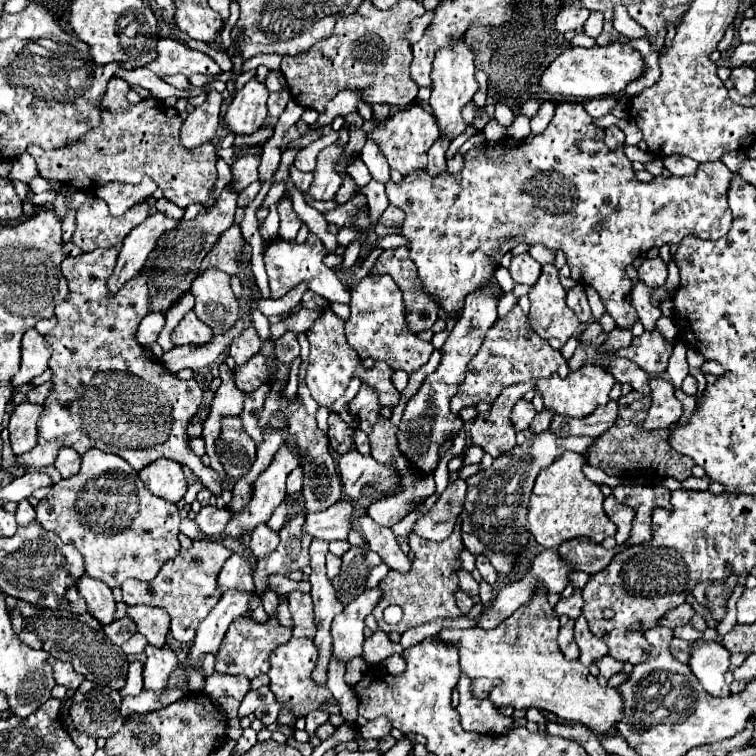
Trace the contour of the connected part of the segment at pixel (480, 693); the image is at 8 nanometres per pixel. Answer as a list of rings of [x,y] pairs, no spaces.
[[[478,678],[478,680],[472,680],[472,692],[474,692],[474,696],[478,696],[478,698],[486,698],[496,684],[498,684],[496,680]]]

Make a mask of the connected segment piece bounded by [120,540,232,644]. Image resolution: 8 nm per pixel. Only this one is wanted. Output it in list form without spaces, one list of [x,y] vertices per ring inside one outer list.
[[[194,540],[192,548],[180,548],[178,556],[168,560],[162,570],[156,574],[154,580],[150,582],[140,582],[140,580],[126,580],[122,588],[124,602],[128,606],[158,606],[164,608],[170,614],[170,634],[178,642],[190,644],[196,626],[210,614],[212,606],[220,600],[220,588],[218,588],[218,574],[222,570],[222,564],[232,556],[232,550],[228,550],[222,544],[216,542],[206,542],[206,540]]]

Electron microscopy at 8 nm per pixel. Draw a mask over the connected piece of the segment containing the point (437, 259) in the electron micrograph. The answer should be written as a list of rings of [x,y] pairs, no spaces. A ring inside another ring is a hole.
[[[560,102],[544,134],[529,135],[520,142],[484,142],[466,152],[466,164],[460,174],[430,176],[426,170],[416,170],[416,174],[406,174],[400,182],[386,182],[390,204],[406,212],[402,236],[410,240],[410,258],[418,266],[424,288],[440,300],[442,310],[450,314],[460,310],[466,294],[494,278],[500,258],[504,256],[504,244],[524,242],[532,246],[542,242],[551,250],[562,250],[570,266],[570,277],[578,284],[592,286],[616,324],[630,328],[636,322],[636,310],[626,302],[626,294],[632,288],[626,266],[630,266],[634,258],[644,256],[652,246],[679,244],[688,234],[708,240],[718,240],[728,234],[732,214],[726,196],[734,174],[720,160],[704,162],[698,174],[686,178],[656,176],[650,182],[638,182],[622,148],[608,150],[608,146],[604,146],[604,128],[598,128],[592,120],[580,102]]]

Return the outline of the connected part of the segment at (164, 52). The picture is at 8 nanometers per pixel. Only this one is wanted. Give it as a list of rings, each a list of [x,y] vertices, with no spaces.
[[[170,38],[158,42],[156,58],[150,60],[146,68],[152,70],[156,76],[166,76],[166,74],[192,76],[196,72],[204,72],[204,74],[220,72],[220,66],[208,54],[186,48],[178,40],[170,40]]]

